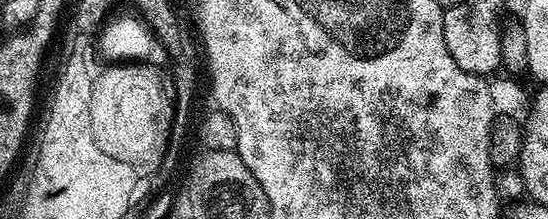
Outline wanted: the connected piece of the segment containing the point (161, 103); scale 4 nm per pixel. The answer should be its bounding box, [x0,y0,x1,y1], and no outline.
[91,62,175,176]

